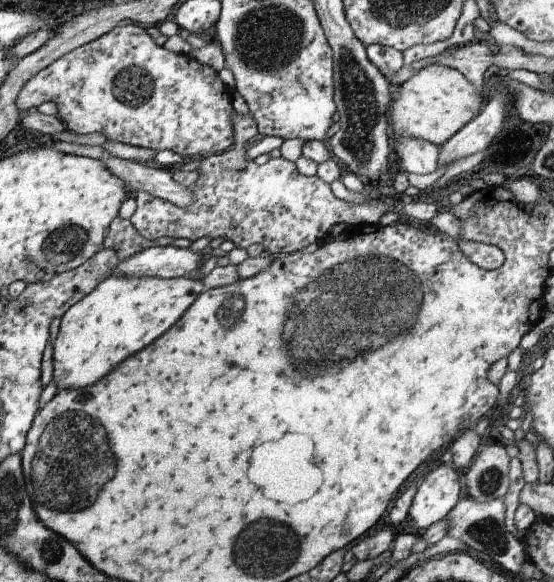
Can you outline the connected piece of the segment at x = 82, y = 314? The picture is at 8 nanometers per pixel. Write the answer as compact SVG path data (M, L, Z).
M198 276L107 277L61 317L53 351L53 380L58 389L82 389L95 384L126 357L144 349L178 323L203 292L204 285Z

